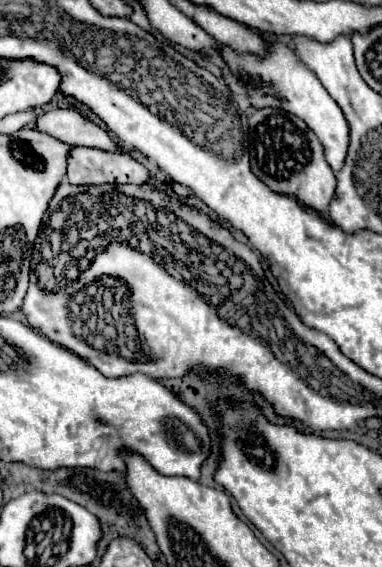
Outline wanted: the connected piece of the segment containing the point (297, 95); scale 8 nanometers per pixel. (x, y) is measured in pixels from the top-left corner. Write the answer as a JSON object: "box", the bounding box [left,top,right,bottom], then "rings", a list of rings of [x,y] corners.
{"box":[217,40,349,172],"rings":[[[271,40],[271,54],[267,58],[257,58],[251,54],[237,54],[227,46],[221,46],[221,56],[217,58],[219,68],[223,70],[225,84],[237,92],[247,94],[251,106],[255,108],[283,108],[295,116],[299,116],[321,140],[325,148],[327,164],[339,172],[343,168],[343,160],[347,158],[347,144],[349,144],[349,124],[343,116],[343,110],[329,92],[323,88],[319,78],[297,58],[297,54],[285,46],[283,42]]]}

